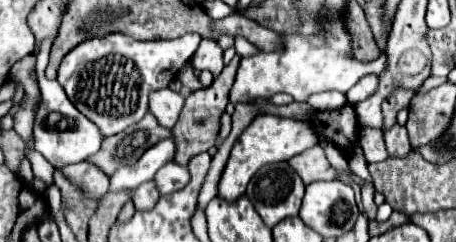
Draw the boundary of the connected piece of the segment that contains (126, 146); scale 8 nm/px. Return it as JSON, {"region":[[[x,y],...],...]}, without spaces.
{"region":[[[147,113],[137,125],[125,129],[125,133],[103,139],[101,149],[89,161],[109,175],[119,165],[133,165],[141,153],[167,137],[171,137],[171,131],[161,127],[157,119]]]}

